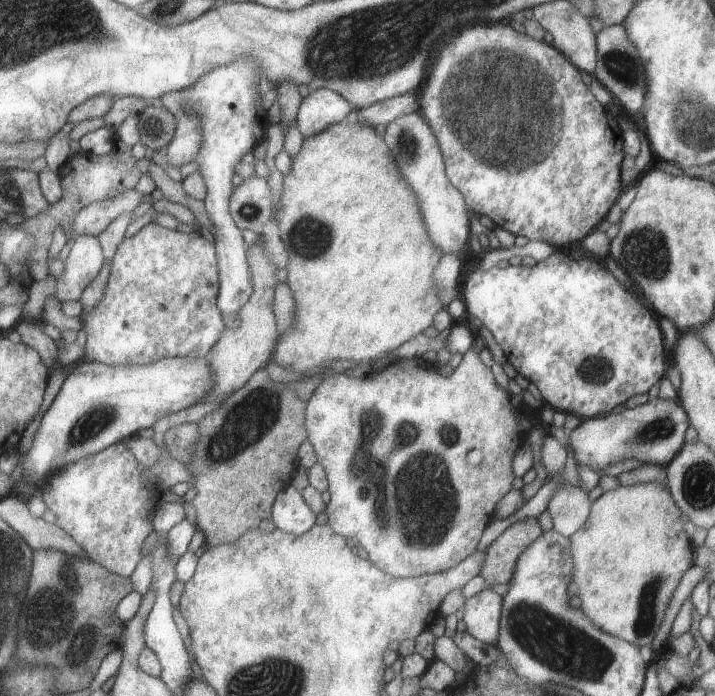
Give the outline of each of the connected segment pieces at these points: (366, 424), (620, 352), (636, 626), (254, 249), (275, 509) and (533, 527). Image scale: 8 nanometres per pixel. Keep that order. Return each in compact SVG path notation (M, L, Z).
M473 347L463 354L462 362L452 372L451 377L447 378L442 376L440 371L432 370L432 364L423 357L395 360L383 370L372 371L363 378L348 376L344 374L344 369L338 374L326 376L310 396L305 410L307 439L314 446L317 462L324 467L329 482L331 497L325 508L327 511L326 524L332 526L334 532L344 536L345 539L352 538L355 544L368 552L368 558L392 578L414 578L424 576L424 574L438 574L440 571L446 572L454 568L456 564L460 564L475 551L482 538L482 532L486 530L495 516L498 501L512 490L515 477L514 470L512 470L512 458L514 458L514 452L526 439L528 426L523 418L514 412L510 399L511 395L506 394L496 384L492 369L482 363L480 355Z
M556 249L548 258L537 262L535 266L513 266L509 265L505 269L493 267L489 270L477 269L468 276L464 282L464 299L465 308L468 314L476 316L483 326L488 328L494 336L498 345L502 348L507 362L520 373L529 382L533 382L538 387L540 394L546 405L553 407L556 411L566 414L575 414L581 419L596 418L600 415L608 415L613 408L624 404L636 394L649 392L650 388L656 384L662 377L666 376L666 355L667 349L662 337L658 319L654 312L650 312L636 296L634 292L628 292L626 288L616 280L614 275L602 266L600 262L592 258L581 258L574 260L566 256L562 249Z
M658 482L620 486L604 492L591 504L584 526L569 536L582 612L604 632L634 646L650 646L662 624L666 608L684 572L693 565L694 549L686 534L685 516L672 498L669 486Z
M260 234L260 240L249 246L248 249L248 264L250 264L252 278L254 278L254 292L252 292L250 300L246 301L246 306L242 306L235 315L240 320L240 326L236 330L225 326L218 342L212 346L212 350L206 356L208 364L214 372L214 384L212 384L210 392L204 396L204 402L216 402L226 394L236 392L250 380L254 372L266 367L272 360L274 346L278 342L279 335L273 309L276 284L278 284L275 272L278 268L266 254L264 238L263 234Z
M288 484L278 492L272 507L272 519L282 532L300 536L316 524L316 516L301 491L293 485Z
M524 518L508 527L486 549L486 560L482 564L480 576L488 587L506 584L514 576L516 560L524 550L542 536L542 528L537 518Z

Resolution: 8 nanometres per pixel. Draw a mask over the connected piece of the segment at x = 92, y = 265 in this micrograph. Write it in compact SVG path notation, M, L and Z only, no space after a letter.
M82 234L74 240L64 261L66 270L57 276L54 296L61 302L80 300L88 284L98 276L104 263L104 253L98 237Z

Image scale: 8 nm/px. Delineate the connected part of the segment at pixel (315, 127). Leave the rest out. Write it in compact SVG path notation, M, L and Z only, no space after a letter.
M316 89L302 99L296 119L297 127L304 139L310 138L324 132L330 125L345 122L354 109L353 104L337 92Z

